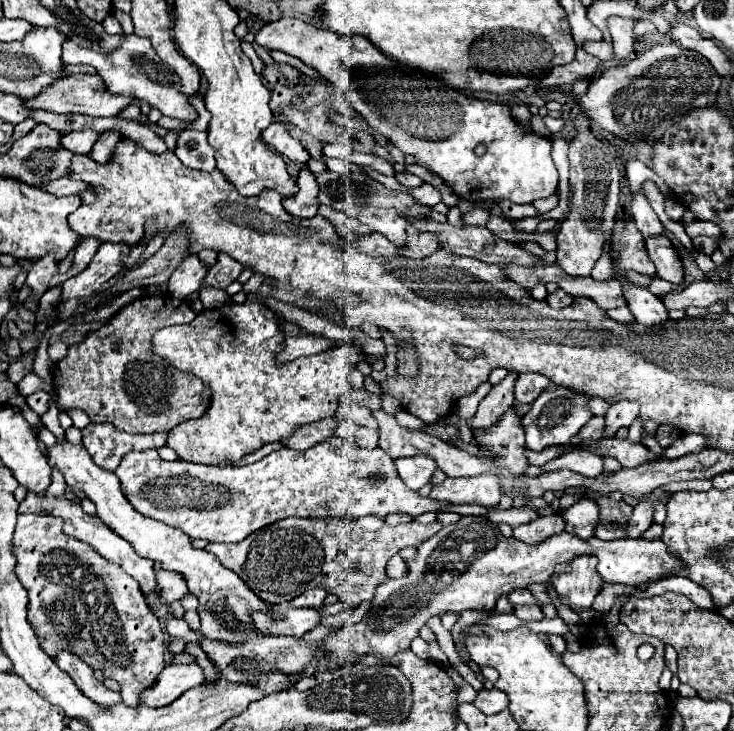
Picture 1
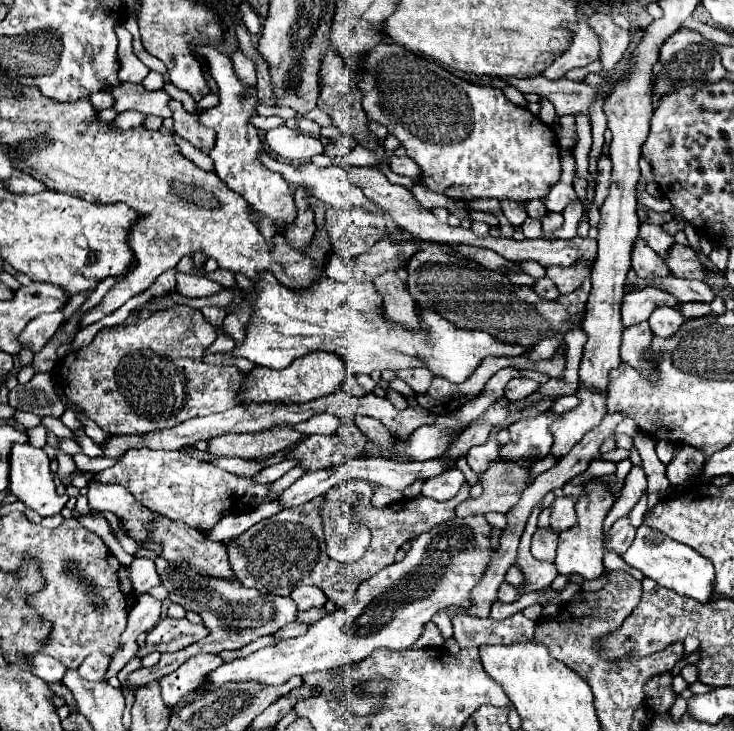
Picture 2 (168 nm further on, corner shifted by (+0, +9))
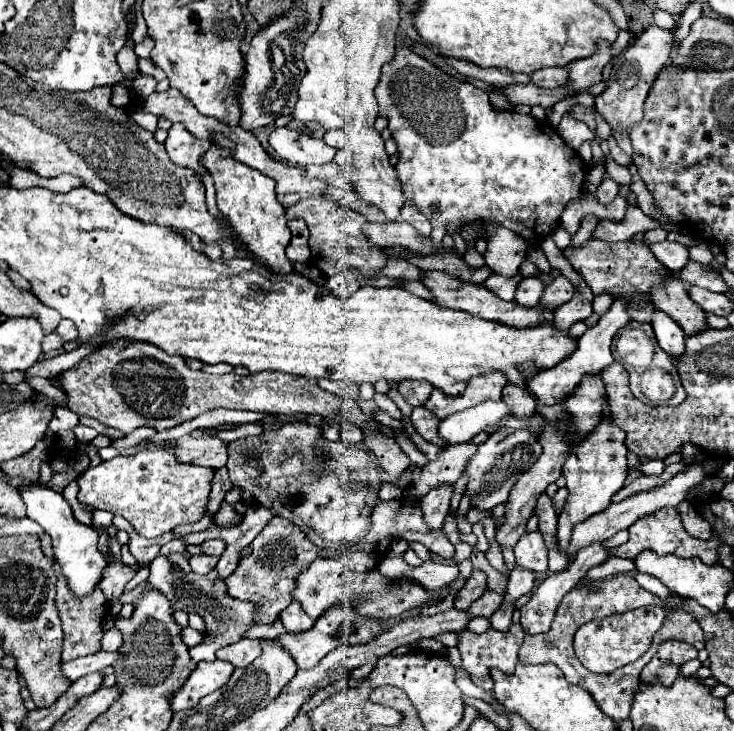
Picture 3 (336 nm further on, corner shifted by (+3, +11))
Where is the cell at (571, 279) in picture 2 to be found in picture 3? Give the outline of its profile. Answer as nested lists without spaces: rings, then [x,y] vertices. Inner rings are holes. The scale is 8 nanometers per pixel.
[[[557,276],[547,288],[545,288],[545,294],[541,298],[543,304],[551,304],[551,306],[559,306],[559,304],[565,304],[567,300],[571,300],[575,288],[573,284],[565,278],[565,276]]]

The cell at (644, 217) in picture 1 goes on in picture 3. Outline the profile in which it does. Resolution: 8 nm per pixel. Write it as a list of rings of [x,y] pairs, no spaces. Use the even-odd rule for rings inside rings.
[[[669,240],[655,242],[655,244],[649,246],[649,250],[671,272],[679,272],[687,264],[687,260],[689,260],[687,248],[683,244],[677,244],[677,242],[669,242]]]

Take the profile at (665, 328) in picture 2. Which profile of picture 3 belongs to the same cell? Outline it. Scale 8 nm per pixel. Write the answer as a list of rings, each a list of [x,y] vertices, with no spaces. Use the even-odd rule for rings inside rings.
[[[655,310],[651,326],[655,332],[657,344],[665,352],[669,352],[671,356],[679,356],[685,350],[685,346],[683,346],[685,332],[683,332],[683,328],[679,328],[679,324],[675,324],[675,320],[671,320],[671,316],[667,316],[661,310]]]

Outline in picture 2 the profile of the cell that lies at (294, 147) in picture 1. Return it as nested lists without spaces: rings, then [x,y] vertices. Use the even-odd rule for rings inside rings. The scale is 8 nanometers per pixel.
[[[288,126],[268,130],[266,144],[276,156],[284,158],[284,162],[288,164],[304,164],[310,162],[312,156],[324,154],[324,144],[318,138],[290,130]]]

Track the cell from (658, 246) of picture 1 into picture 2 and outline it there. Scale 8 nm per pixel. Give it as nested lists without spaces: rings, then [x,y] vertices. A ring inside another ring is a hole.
[[[674,244],[674,248],[668,254],[668,268],[676,278],[688,278],[688,280],[706,280],[706,266],[702,264],[700,256],[686,246]]]

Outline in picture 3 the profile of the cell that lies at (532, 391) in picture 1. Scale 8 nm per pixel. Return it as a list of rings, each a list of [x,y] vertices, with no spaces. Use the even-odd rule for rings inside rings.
[[[505,384],[503,402],[509,404],[511,410],[513,410],[513,416],[519,416],[519,418],[531,416],[535,412],[535,400],[529,394],[529,390],[525,390],[525,386]]]

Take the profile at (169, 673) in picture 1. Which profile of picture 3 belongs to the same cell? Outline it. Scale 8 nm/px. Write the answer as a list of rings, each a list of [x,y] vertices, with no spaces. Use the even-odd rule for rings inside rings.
[[[223,660],[199,662],[195,670],[191,672],[191,676],[185,680],[183,688],[179,688],[175,696],[171,696],[173,712],[197,706],[197,698],[203,698],[205,694],[225,686],[233,670],[235,670],[233,664],[223,662]]]

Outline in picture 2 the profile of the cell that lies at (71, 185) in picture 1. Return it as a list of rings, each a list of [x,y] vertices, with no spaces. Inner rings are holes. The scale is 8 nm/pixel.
[[[14,170],[12,176],[8,180],[4,180],[4,188],[12,190],[14,194],[36,194],[46,190],[46,186],[42,186],[42,182],[38,182],[36,178],[32,178],[30,174],[24,174],[20,170]]]

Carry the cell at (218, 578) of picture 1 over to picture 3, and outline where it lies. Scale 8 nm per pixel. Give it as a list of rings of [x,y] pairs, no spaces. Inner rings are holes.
[[[205,540],[199,544],[199,548],[207,556],[221,556],[225,550],[225,542],[223,540]]]

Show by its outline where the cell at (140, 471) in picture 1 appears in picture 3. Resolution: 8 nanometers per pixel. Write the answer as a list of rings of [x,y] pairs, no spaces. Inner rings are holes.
[[[143,450],[135,456],[117,456],[99,466],[87,468],[77,480],[79,502],[119,514],[131,522],[139,536],[157,538],[179,524],[193,524],[205,516],[213,474],[213,468],[175,460],[171,450]]]

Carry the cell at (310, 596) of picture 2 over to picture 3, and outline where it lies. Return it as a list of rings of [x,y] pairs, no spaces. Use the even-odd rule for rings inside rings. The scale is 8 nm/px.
[[[295,600],[281,612],[281,618],[283,618],[287,632],[303,632],[313,626],[311,616],[303,614],[303,608],[299,608],[299,604],[295,604]]]

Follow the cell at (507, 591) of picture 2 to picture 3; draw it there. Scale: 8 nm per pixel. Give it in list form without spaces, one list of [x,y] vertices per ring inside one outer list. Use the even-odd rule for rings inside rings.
[[[487,590],[479,600],[475,600],[469,608],[469,614],[471,616],[491,616],[495,610],[499,610],[503,602],[503,594],[499,592],[493,592],[493,590]]]

